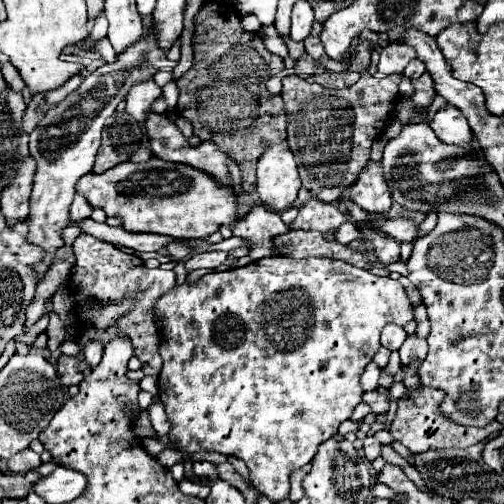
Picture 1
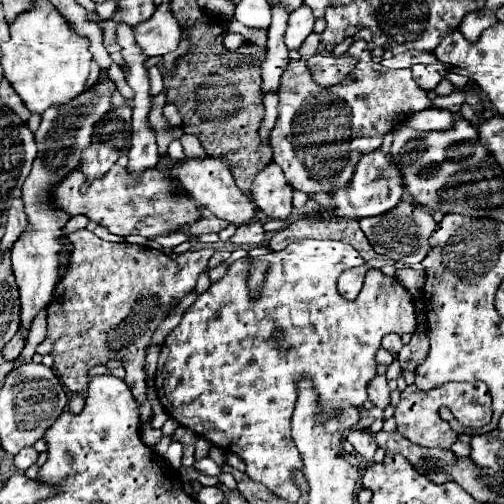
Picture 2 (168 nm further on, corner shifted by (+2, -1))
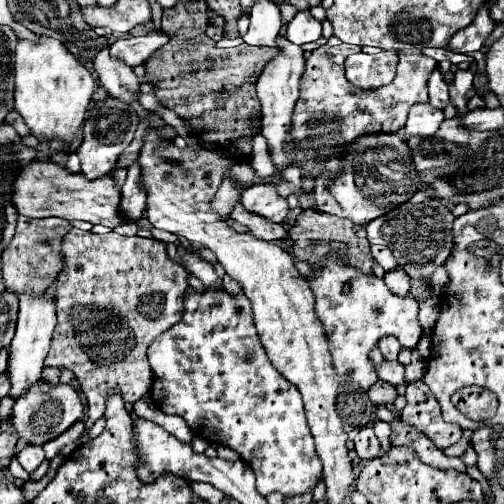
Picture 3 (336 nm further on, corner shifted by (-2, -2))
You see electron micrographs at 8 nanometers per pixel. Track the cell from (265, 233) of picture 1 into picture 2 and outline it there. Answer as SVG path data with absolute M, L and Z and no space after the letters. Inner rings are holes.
M252 219L250 223L240 225L236 233L230 237L230 241L236 245L262 245L264 239L266 239L264 225L258 219Z

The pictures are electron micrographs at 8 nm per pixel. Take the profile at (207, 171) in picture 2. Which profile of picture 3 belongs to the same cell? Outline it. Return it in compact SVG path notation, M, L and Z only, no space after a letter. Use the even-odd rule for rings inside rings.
M236 204L236 208L230 214L232 220L248 226L250 234L262 238L262 240L288 240L288 230L284 228L284 224L274 224L270 220L264 220L262 216L252 216L252 212L244 212L244 208L240 204Z

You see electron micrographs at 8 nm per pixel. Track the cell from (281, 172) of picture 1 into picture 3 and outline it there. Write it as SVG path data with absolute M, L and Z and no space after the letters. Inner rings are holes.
M254 184L244 188L240 204L244 206L244 210L264 216L270 222L284 222L288 214L288 202L286 198L276 194L274 184Z

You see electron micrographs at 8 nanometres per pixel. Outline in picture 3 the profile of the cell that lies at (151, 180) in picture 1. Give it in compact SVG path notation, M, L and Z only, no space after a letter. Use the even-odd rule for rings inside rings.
M34 160L32 164L24 164L14 180L12 204L16 206L18 214L28 218L58 216L66 220L86 220L92 224L104 224L110 228L116 228L118 224L126 222L118 214L120 190L116 188L112 176L88 180L82 174L70 174L68 168L54 162Z

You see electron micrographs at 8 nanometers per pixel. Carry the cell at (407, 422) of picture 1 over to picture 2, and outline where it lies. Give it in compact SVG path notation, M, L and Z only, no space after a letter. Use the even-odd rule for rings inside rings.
M408 385L402 391L402 399L400 399L400 403L396 405L396 411L394 411L394 419L398 423L398 433L404 435L408 441L412 441L416 445L422 445L422 447L450 449L458 441L458 435L438 415L438 409L442 407L442 395L444 395L442 387L434 387L430 391L422 391L416 385Z

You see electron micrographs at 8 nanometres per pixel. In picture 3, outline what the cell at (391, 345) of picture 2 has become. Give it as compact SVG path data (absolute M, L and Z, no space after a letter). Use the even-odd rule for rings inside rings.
M382 336L378 340L378 348L380 348L380 352L382 352L382 356L386 360L396 360L398 358L398 352L402 350L398 338L394 338L394 336Z

